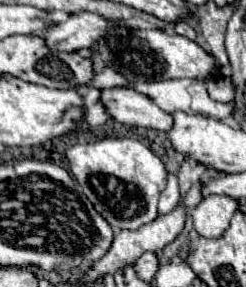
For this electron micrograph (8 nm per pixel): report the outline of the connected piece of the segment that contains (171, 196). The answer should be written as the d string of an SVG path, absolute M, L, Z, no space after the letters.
M169 175L167 177L167 187L165 191L161 193L159 197L159 215L167 215L171 213L177 205L179 205L179 183L177 183L177 177L175 175Z

